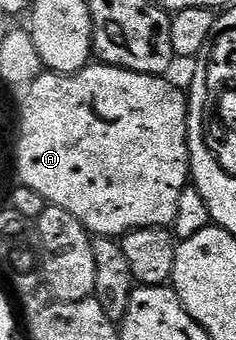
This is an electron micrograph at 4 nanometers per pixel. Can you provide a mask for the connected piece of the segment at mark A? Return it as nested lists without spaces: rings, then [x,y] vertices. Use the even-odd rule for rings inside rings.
[[[87,65],[83,71],[74,75],[55,75],[43,73],[36,81],[25,88],[22,99],[22,128],[18,131],[18,175],[21,186],[36,189],[47,204],[60,209],[68,209],[76,221],[80,221],[94,237],[121,237],[136,229],[149,227],[169,228],[176,217],[176,208],[180,206],[180,193],[191,182],[190,178],[190,142],[186,140],[188,126],[188,99],[178,87],[169,83],[169,78],[145,75],[129,71],[123,67],[105,65]]]

